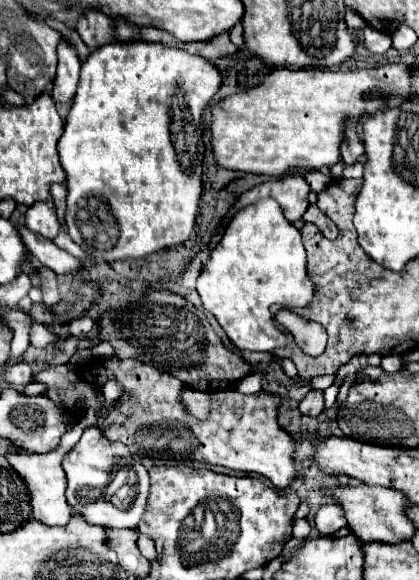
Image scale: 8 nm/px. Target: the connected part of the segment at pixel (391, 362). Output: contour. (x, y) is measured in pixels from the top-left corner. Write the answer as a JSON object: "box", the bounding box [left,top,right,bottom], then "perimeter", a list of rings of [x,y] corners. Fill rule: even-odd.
{"box":[380,354,403,373],"perimeter":[[[390,354],[382,357],[380,366],[387,373],[394,373],[403,368],[403,361],[399,355]]]}

